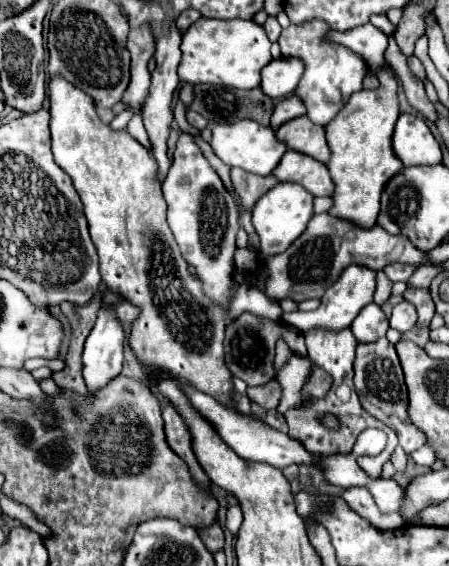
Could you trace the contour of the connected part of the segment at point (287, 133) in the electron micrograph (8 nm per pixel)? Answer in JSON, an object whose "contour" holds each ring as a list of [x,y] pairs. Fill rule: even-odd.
{"contour":[[[298,116],[298,118],[284,122],[276,130],[276,136],[280,140],[286,140],[288,148],[292,150],[314,156],[320,162],[330,160],[330,148],[324,136],[324,126],[314,124],[308,116]]]}

